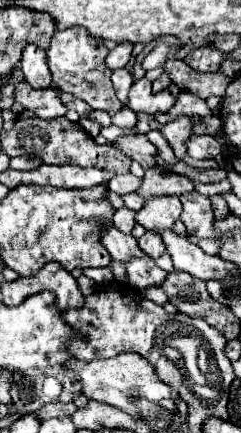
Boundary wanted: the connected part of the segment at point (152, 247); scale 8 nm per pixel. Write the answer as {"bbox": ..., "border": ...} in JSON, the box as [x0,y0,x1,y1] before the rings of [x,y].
{"bbox":[138,231,166,259],"border":[[[146,231],[146,233],[138,239],[138,245],[140,245],[140,249],[142,249],[146,255],[150,255],[152,259],[158,259],[158,257],[166,251],[166,247],[162,247],[162,237],[154,237],[154,231]]]}

